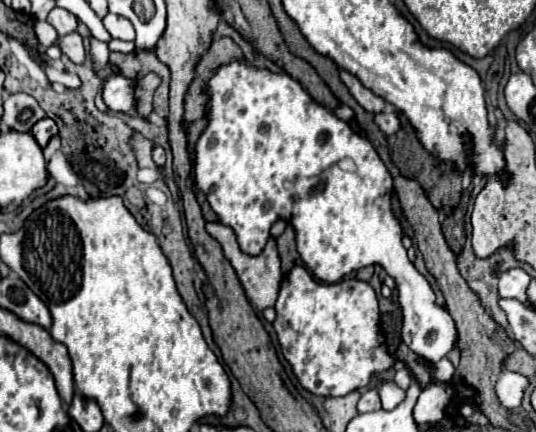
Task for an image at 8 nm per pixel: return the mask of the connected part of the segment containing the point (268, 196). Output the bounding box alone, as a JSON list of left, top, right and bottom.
[194,59,456,363]

